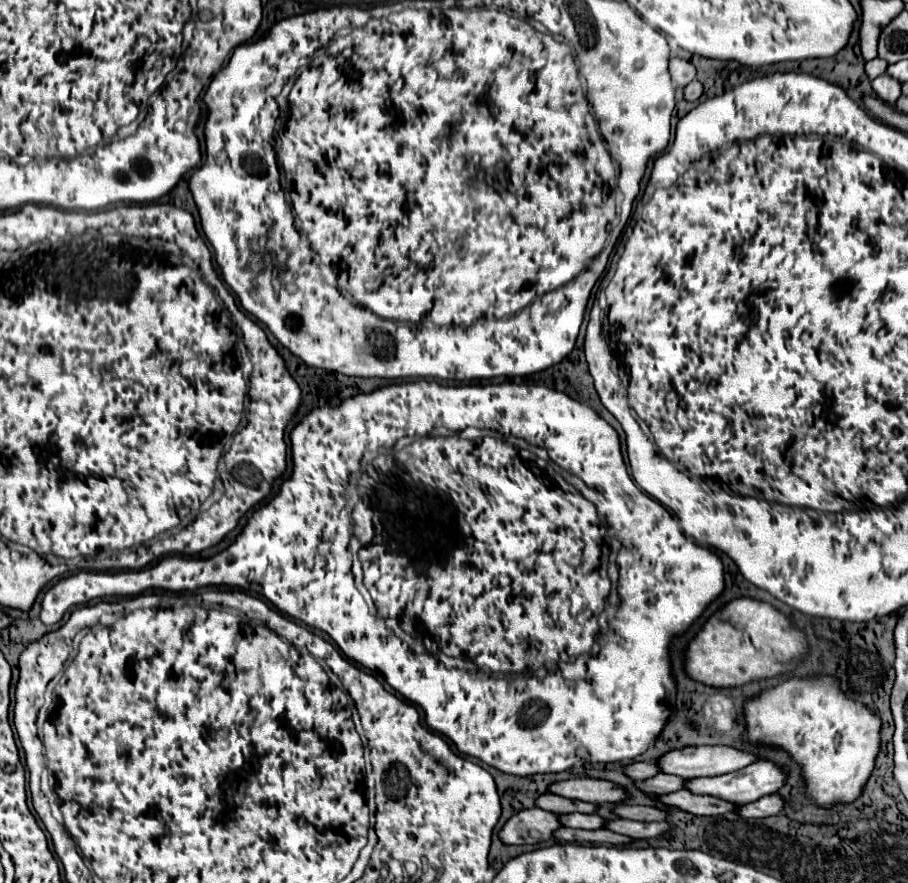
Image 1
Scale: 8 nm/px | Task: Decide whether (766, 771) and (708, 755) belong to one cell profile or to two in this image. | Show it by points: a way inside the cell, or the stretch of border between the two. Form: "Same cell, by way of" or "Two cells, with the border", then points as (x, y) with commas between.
Two cells, with the border (688, 779), (720, 776), (721, 774), (728, 774), (729, 772), (736, 772), (737, 770), (746, 768), (748, 765), (757, 763), (760, 760)

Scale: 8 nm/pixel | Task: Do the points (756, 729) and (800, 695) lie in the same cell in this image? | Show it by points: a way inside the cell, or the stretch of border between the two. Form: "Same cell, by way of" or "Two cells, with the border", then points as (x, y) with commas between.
Same cell, by way of (769, 728), (799, 707)

